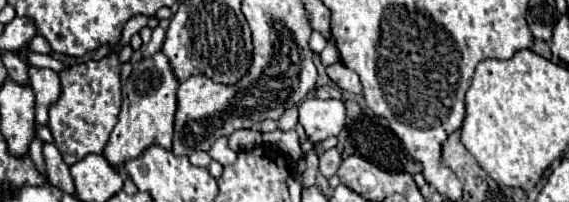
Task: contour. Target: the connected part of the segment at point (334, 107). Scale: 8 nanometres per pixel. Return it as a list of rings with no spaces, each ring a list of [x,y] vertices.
[[[310,97],[300,103],[300,123],[312,141],[322,141],[338,135],[344,129],[346,107],[342,99],[316,99]]]

